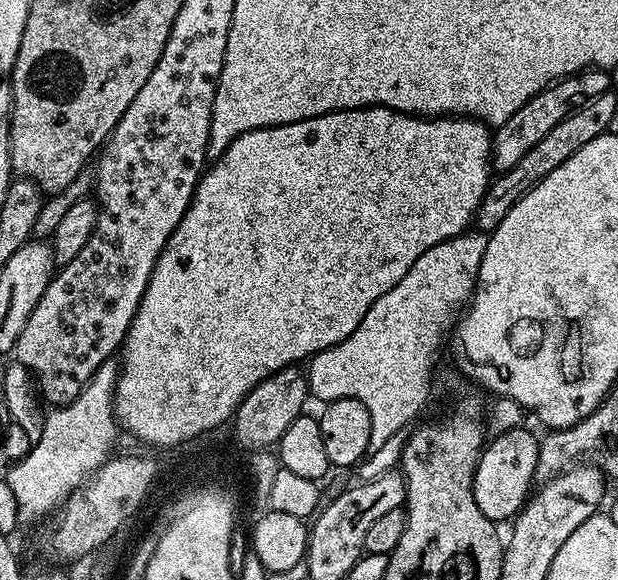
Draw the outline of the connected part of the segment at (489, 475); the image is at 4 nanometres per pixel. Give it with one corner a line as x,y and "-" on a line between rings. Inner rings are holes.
519,426
494,434
482,450
477,472
473,475
473,496
475,505
479,505
479,513
483,513
483,517
494,521
512,520
531,494
537,474
539,439
536,434
533,436
525,430
524,426

